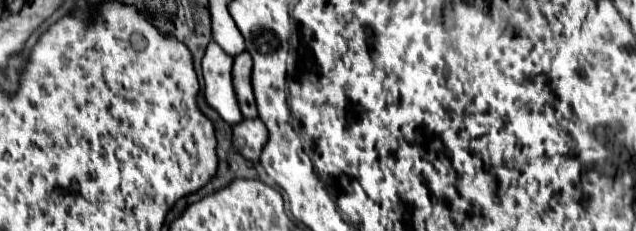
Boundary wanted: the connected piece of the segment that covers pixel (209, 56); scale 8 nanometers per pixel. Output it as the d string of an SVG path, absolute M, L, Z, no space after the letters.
M211 41L201 59L203 81L205 81L205 89L203 89L205 103L213 107L223 121L235 125L243 119L243 115L239 113L239 105L233 93L231 65L233 65L233 57L223 53L223 49L215 41Z

